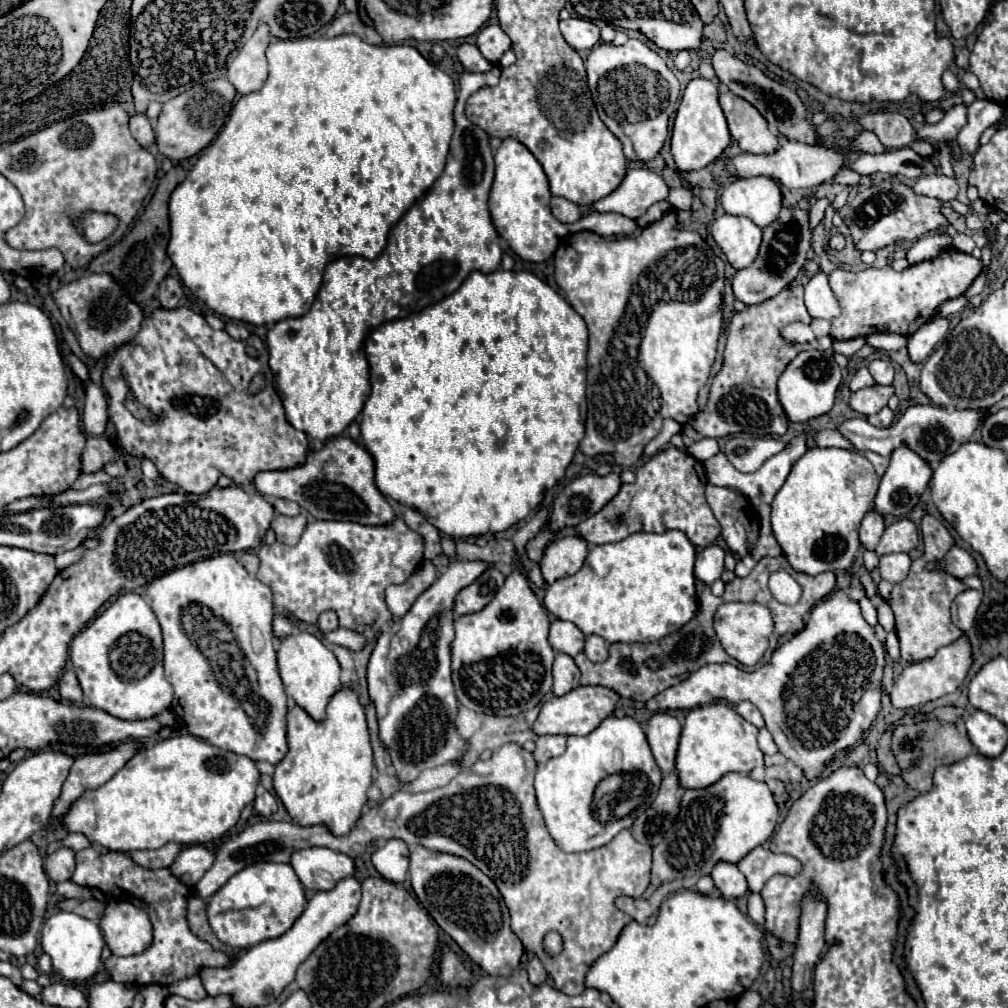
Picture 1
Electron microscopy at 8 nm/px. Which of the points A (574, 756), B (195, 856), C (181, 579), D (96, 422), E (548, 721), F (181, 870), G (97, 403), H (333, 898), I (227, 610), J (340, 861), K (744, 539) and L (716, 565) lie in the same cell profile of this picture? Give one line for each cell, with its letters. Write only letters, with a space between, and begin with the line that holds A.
A
B F
C I
D G
E
H
J
K
L

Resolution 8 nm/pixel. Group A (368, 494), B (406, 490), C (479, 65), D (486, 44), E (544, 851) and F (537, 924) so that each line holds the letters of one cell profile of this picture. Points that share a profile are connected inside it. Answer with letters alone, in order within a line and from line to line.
A
B
C
D
E F

